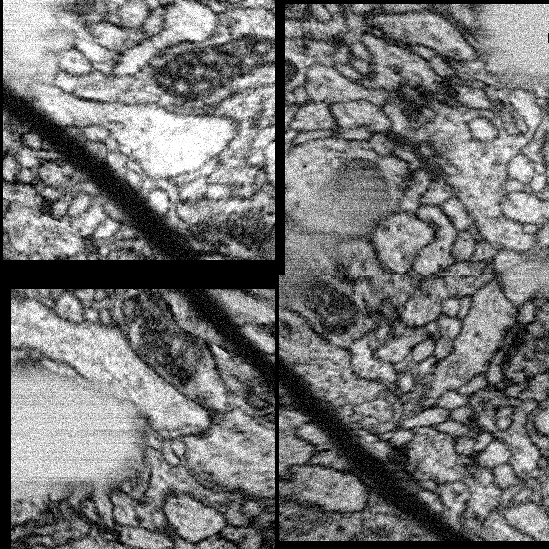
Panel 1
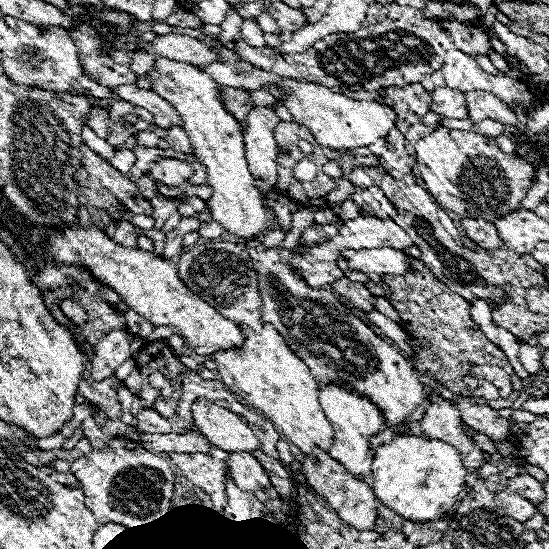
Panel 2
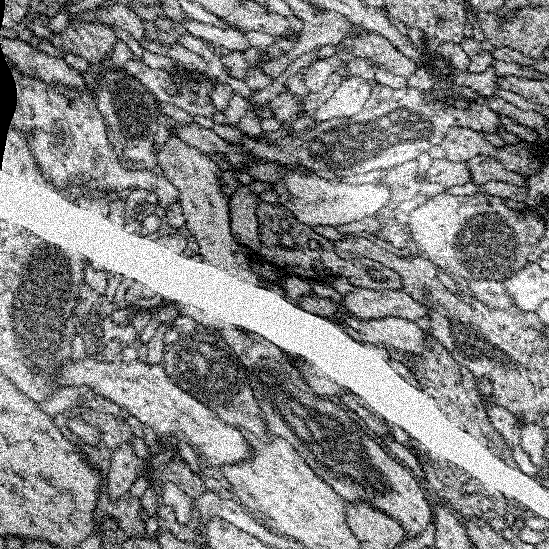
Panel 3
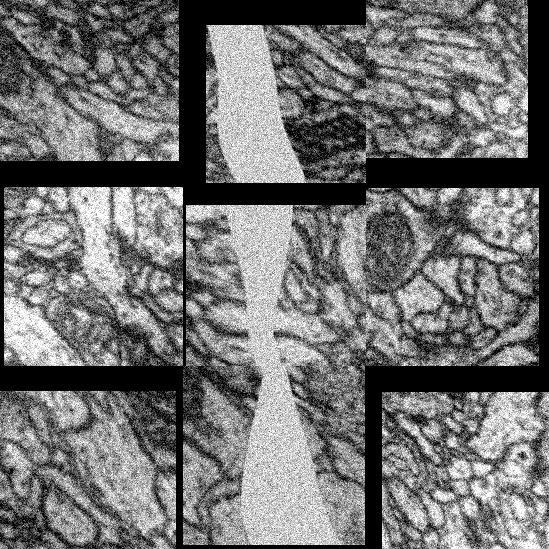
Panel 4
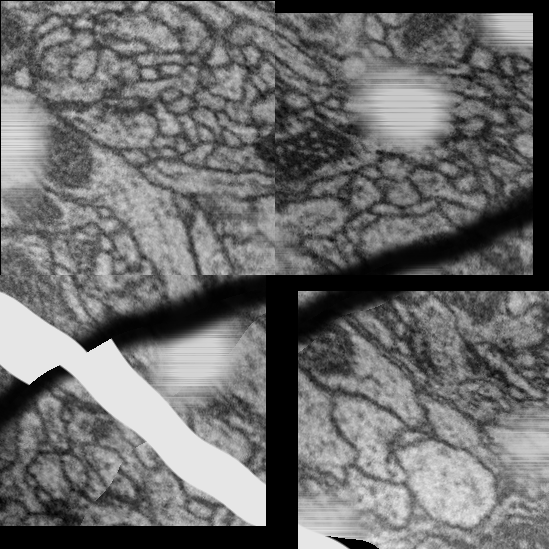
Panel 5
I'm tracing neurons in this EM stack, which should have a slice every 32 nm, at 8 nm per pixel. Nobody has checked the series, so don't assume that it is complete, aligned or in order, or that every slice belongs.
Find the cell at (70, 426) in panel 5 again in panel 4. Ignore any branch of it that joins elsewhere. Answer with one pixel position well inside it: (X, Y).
(12, 420)

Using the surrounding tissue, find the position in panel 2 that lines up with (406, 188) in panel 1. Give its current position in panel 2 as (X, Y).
(525, 190)

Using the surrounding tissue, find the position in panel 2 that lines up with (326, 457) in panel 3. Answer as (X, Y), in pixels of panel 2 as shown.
(304, 333)

